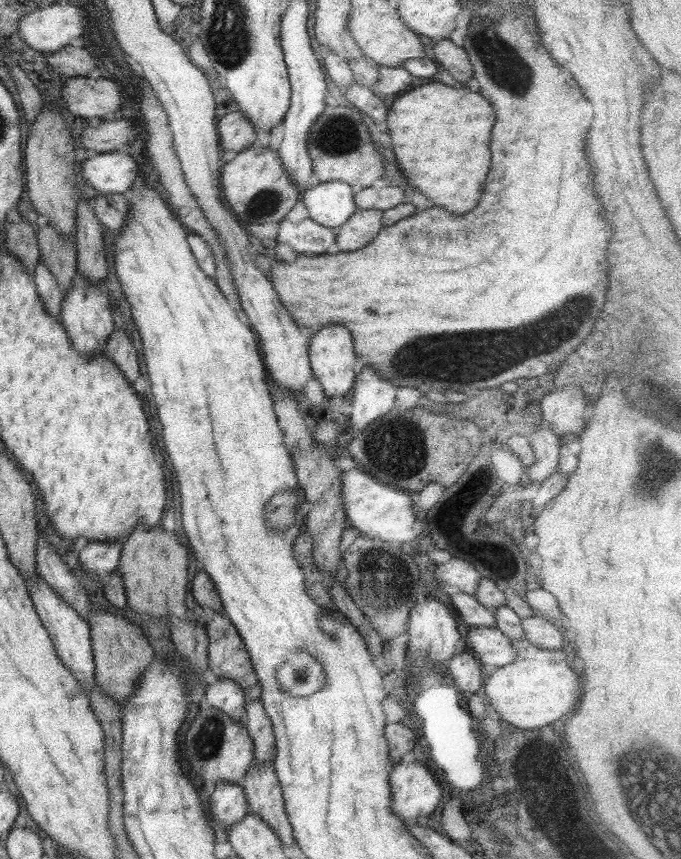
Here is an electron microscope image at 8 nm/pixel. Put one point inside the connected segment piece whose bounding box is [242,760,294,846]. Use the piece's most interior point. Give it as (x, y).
(263, 796)

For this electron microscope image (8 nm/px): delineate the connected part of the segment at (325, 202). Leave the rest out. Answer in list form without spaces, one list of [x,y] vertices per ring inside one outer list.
[[[341,181],[318,183],[304,191],[303,204],[309,219],[325,228],[336,229],[357,209],[353,202],[352,188]]]

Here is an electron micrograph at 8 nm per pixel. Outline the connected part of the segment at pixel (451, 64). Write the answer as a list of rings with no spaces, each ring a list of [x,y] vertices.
[[[441,39],[432,47],[433,58],[436,64],[439,64],[449,75],[451,75],[458,83],[460,88],[451,88],[438,82],[426,83],[419,85],[398,96],[387,109],[387,134],[391,140],[391,150],[395,154],[395,162],[401,168],[403,176],[407,172],[407,180],[411,186],[415,186],[415,190],[419,194],[423,194],[432,206],[438,206],[451,212],[453,216],[457,214],[465,214],[469,212],[481,194],[483,182],[485,182],[485,174],[489,168],[489,130],[493,124],[494,112],[490,104],[478,92],[471,92],[464,85],[473,75],[473,68],[469,63],[466,52],[457,47],[449,39]]]

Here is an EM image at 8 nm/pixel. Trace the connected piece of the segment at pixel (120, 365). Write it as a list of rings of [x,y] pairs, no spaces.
[[[115,328],[108,336],[102,352],[119,369],[119,372],[131,385],[137,378],[137,374],[139,374],[137,354],[135,354],[135,348],[132,346],[133,343],[130,342],[128,336],[120,328]]]

